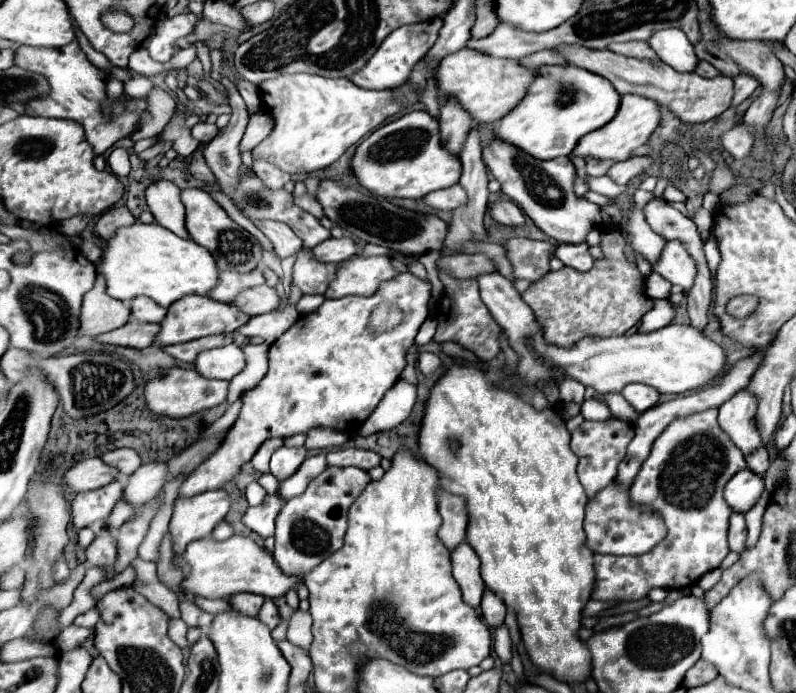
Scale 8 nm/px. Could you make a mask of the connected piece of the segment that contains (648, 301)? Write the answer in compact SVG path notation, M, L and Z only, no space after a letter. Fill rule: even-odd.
M604 230L600 234L604 258L596 260L592 270L578 272L564 266L562 270L548 272L544 278L528 286L522 300L538 316L546 342L554 342L560 348L570 348L586 336L622 336L626 330L636 326L648 310L652 310L654 300L642 292L644 276L636 264L628 262L624 246L626 242L618 230Z

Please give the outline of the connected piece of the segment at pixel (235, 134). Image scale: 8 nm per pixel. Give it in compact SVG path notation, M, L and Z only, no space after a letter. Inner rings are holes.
M220 78L220 82L228 88L230 94L230 106L232 106L232 116L230 122L224 130L212 138L204 150L204 158L212 172L218 176L218 182L222 184L224 192L232 192L238 184L238 168L242 164L240 156L240 140L248 124L248 112L242 96L238 94L236 86L228 78Z

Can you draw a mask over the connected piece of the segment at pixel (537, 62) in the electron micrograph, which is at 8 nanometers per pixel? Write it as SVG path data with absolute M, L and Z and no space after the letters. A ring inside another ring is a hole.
M542 50L542 52L536 52L536 54L530 54L526 58L520 58L520 64L528 66L528 68L540 68L544 64L568 64L566 60L562 60L562 56L558 56L558 52L554 50Z

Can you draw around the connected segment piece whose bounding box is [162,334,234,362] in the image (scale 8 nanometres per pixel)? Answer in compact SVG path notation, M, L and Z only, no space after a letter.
M218 334L218 336L206 336L206 338L198 338L198 340L190 340L184 344L172 344L172 346L162 346L162 350L166 354L170 354L172 358L180 360L180 362L194 362L194 358L208 348L218 348L218 346L226 346L232 342L232 334Z

